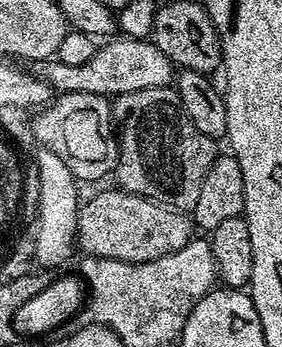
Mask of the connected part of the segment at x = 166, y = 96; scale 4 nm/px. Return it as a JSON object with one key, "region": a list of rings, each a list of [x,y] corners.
{"region":[[[163,86],[115,95],[112,116],[118,120],[115,185],[127,194],[137,194],[173,210],[195,211],[202,180],[206,180],[206,172],[218,157],[218,142],[194,128],[182,108],[179,93]]]}

